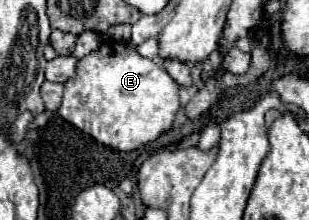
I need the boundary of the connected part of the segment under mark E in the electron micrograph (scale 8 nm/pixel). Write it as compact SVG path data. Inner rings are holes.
M102 41L96 53L88 53L88 57L78 59L76 77L64 83L64 97L58 107L58 113L78 127L80 131L94 137L98 143L112 147L116 151L134 151L154 139L160 133L172 127L174 115L180 109L178 105L178 83L172 81L162 63L154 59L142 57L134 45L124 41Z

